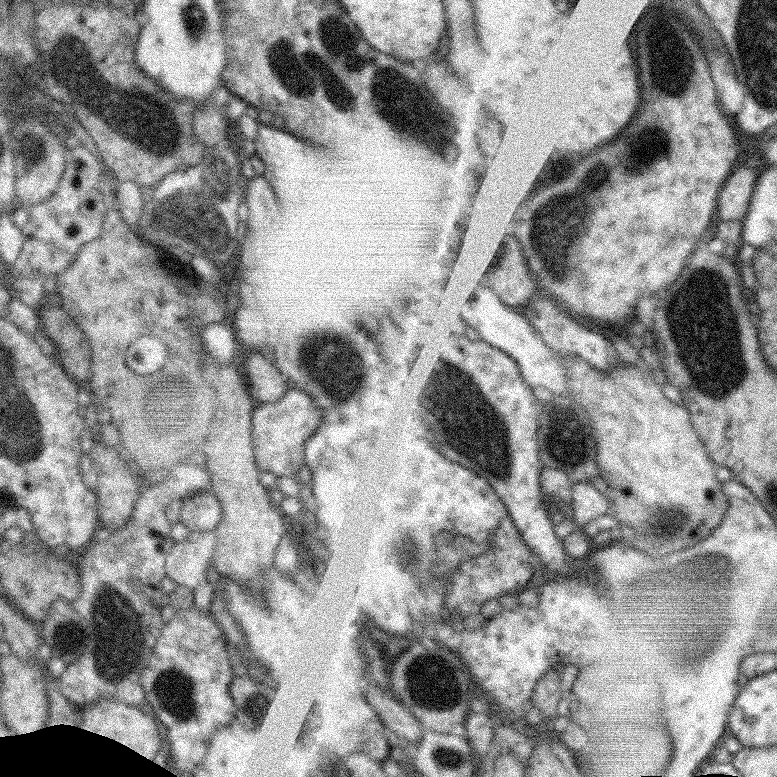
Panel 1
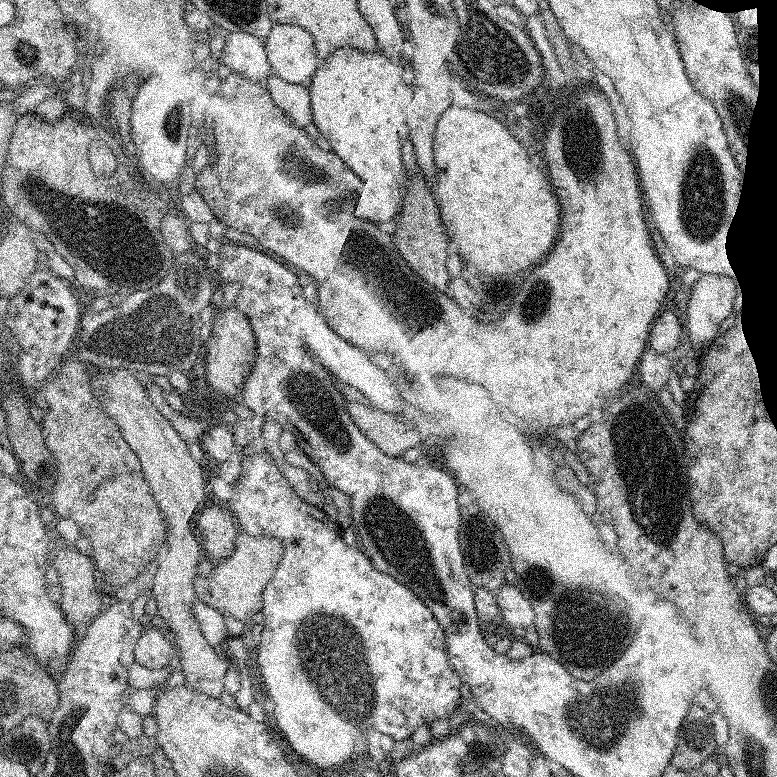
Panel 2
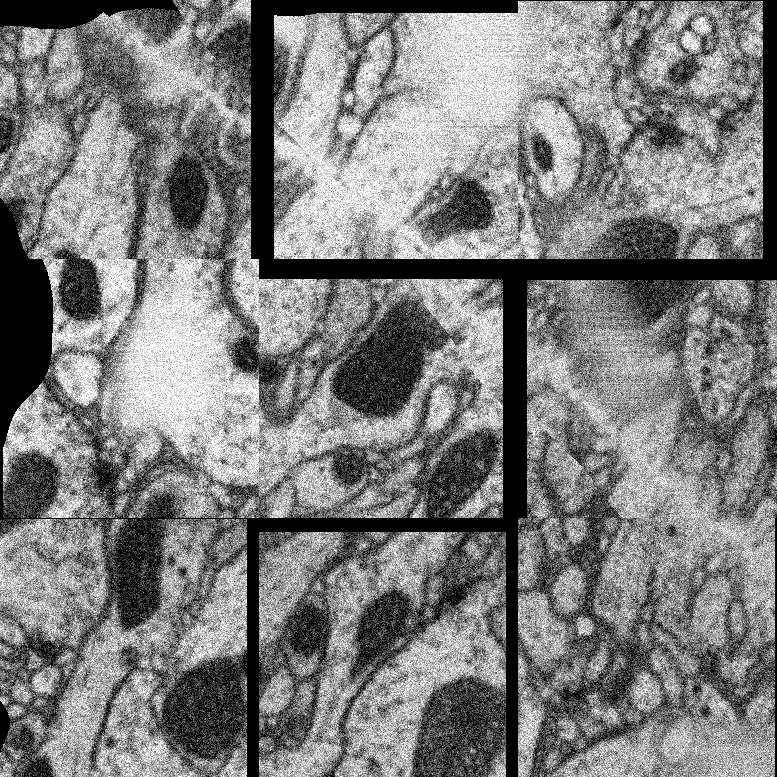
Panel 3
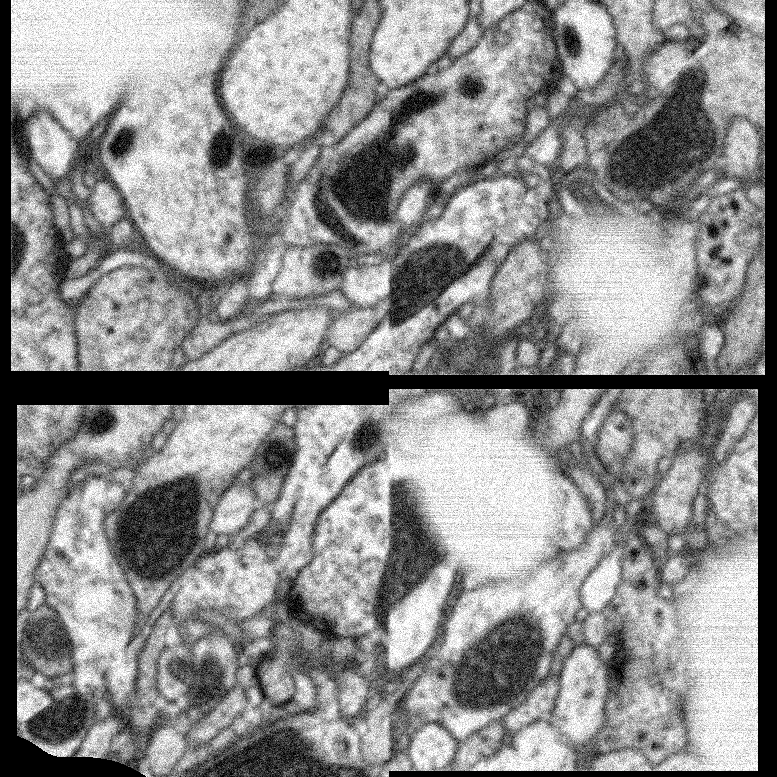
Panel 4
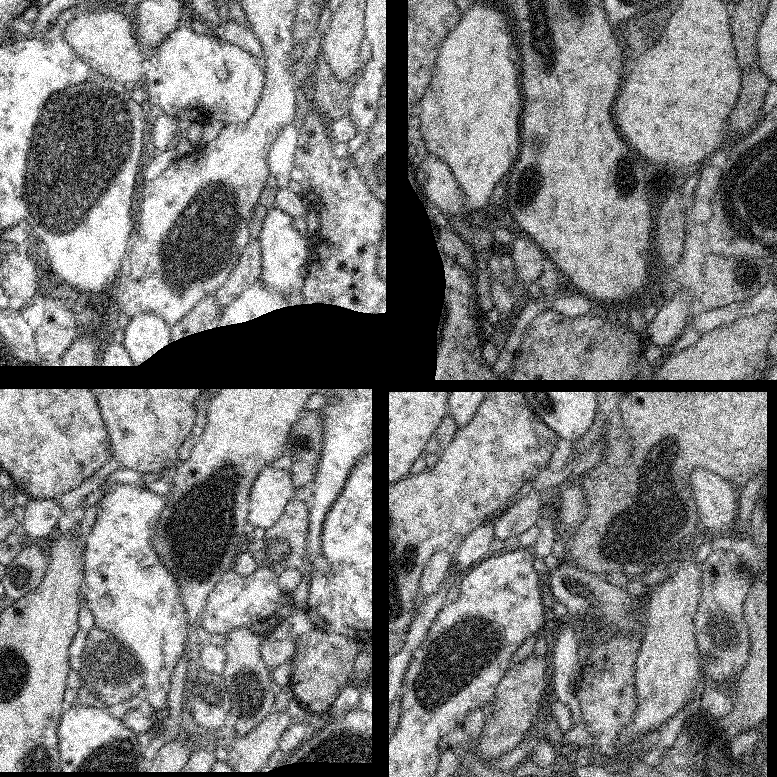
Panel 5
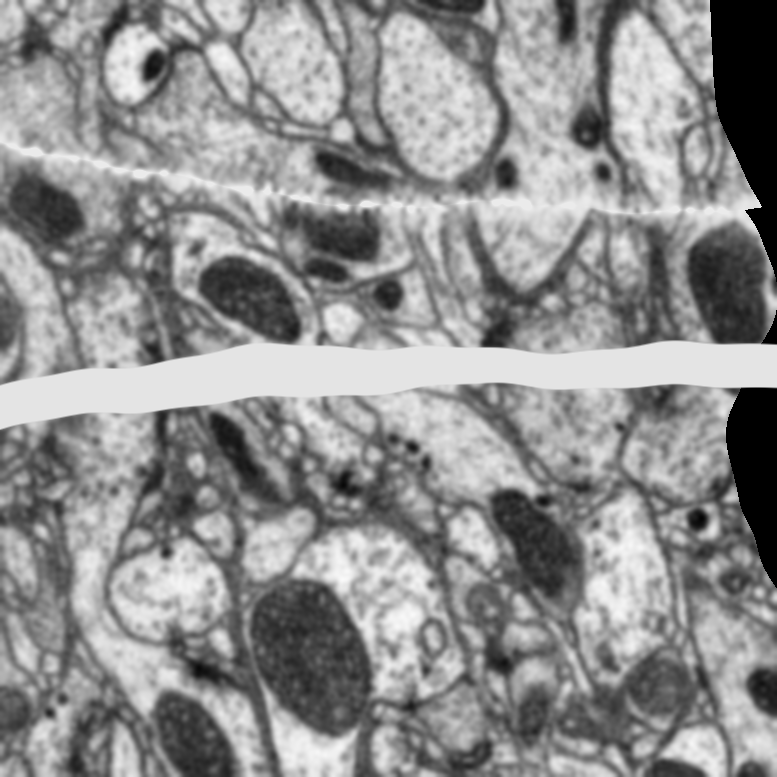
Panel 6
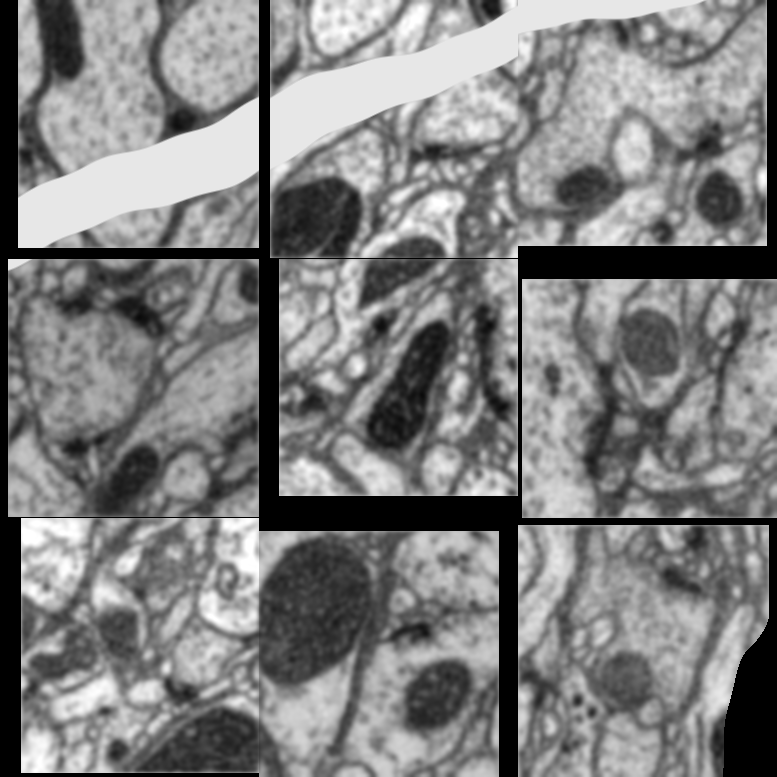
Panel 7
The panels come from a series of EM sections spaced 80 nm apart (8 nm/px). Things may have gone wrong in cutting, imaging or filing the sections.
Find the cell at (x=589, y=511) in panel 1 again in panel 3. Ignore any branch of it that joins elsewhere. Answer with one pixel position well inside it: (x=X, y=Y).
(x=278, y=694)

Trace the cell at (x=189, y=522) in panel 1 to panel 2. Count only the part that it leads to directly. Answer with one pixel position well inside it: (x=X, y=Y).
(x=153, y=651)

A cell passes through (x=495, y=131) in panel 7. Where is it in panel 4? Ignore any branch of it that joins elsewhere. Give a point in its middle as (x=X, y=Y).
(x=362, y=195)

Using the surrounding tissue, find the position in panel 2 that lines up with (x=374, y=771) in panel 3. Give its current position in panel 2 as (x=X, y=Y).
(x=421, y=686)

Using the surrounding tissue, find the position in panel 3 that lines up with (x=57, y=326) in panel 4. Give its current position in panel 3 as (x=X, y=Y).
(x=90, y=548)

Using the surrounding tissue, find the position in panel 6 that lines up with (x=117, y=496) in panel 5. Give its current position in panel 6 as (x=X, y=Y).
(x=626, y=515)

